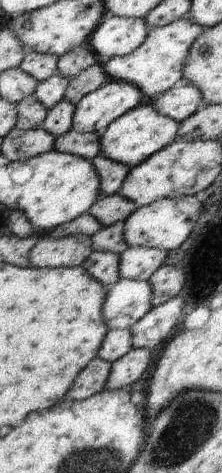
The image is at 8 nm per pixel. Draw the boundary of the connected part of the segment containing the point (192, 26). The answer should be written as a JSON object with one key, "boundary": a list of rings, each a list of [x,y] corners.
{"boundary":[[[188,17],[163,27],[154,27],[148,31],[144,42],[134,52],[123,57],[103,60],[103,67],[106,74],[114,81],[133,84],[141,90],[146,100],[151,101],[156,95],[183,83],[184,57],[201,32],[202,26],[190,21]]]}

